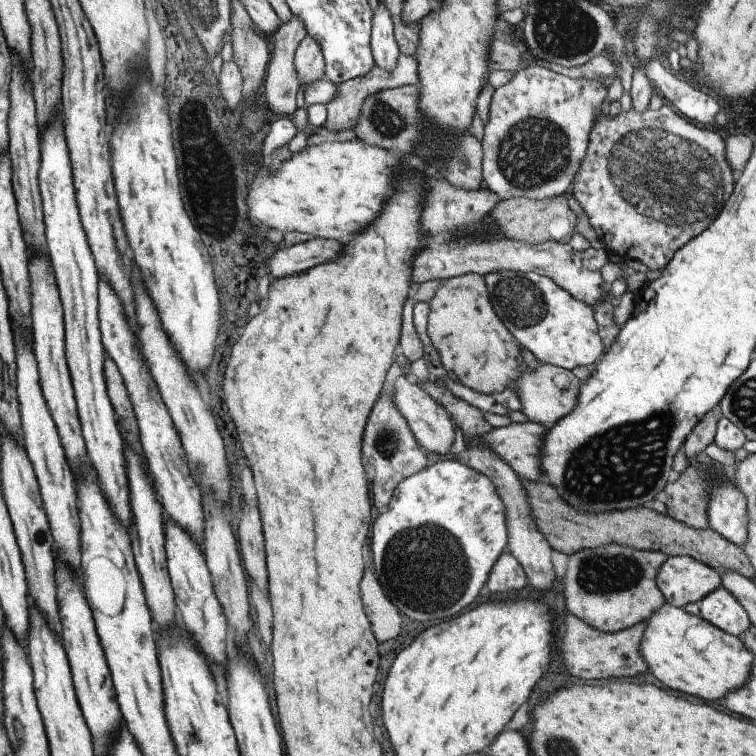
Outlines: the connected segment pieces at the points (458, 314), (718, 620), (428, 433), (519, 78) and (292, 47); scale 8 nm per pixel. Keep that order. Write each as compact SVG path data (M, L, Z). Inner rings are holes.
M470 273L443 280L429 303L427 332L445 370L455 372L464 386L480 394L503 392L506 388L512 387L526 370L518 340L504 326L491 306L491 297L488 296L484 276Z
M717 588L700 600L700 617L728 634L739 637L750 628L749 616L739 600L725 588Z
M407 376L398 377L392 390L392 400L394 400L396 408L400 410L400 414L404 416L404 420L408 422L420 447L428 453L447 454L450 452L454 438L456 438L456 428L447 410Z
M532 65L524 70L516 71L513 78L507 83L493 90L490 108L488 108L488 120L484 123L484 135L481 141L483 148L482 176L484 187L490 188L501 199L522 198L542 200L560 195L568 194L573 183L576 172L580 170L580 165L586 151L592 126L598 116L602 116L606 110L607 88L598 80L586 80L586 78L568 78L555 70L550 70L542 65Z
M290 18L283 22L274 36L274 44L271 45L271 59L263 82L264 96L266 97L266 108L272 110L278 116L294 115L298 109L296 96L299 88L299 78L294 66L294 55L298 45L307 35L303 21L300 18Z

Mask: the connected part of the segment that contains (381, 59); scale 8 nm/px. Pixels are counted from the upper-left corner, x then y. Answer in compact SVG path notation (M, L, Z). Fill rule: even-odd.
M382 2L378 3L378 8L373 13L370 44L375 66L388 72L396 70L401 52L395 39L392 16Z

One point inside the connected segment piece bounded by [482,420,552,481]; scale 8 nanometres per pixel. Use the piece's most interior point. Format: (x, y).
(518, 444)

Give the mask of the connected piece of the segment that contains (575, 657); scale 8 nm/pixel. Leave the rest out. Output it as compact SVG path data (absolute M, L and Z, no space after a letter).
M571 613L562 618L564 634L557 636L558 650L562 654L566 670L574 678L582 680L602 680L602 678L620 678L636 676L648 672L644 656L640 656L640 640L646 630L646 621L640 622L623 631L606 633L586 624Z

